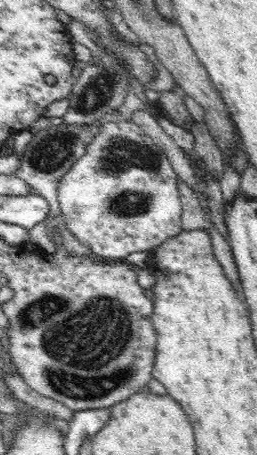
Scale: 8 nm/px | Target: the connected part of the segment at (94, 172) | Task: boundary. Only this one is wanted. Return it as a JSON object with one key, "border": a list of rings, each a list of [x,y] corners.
{"border":[[[120,118],[110,121],[105,120],[102,123],[100,132],[95,134],[95,137],[89,142],[84,154],[80,155],[66,171],[66,174],[61,176],[61,181],[57,186],[57,199],[62,210],[60,216],[62,216],[69,234],[74,235],[80,243],[90,247],[92,251],[96,251],[100,257],[122,257],[123,259],[124,257],[131,256],[132,252],[150,253],[157,246],[166,243],[169,238],[183,230],[180,222],[181,206],[178,194],[178,181],[178,175],[171,167],[169,156],[133,120],[126,121]]]}

